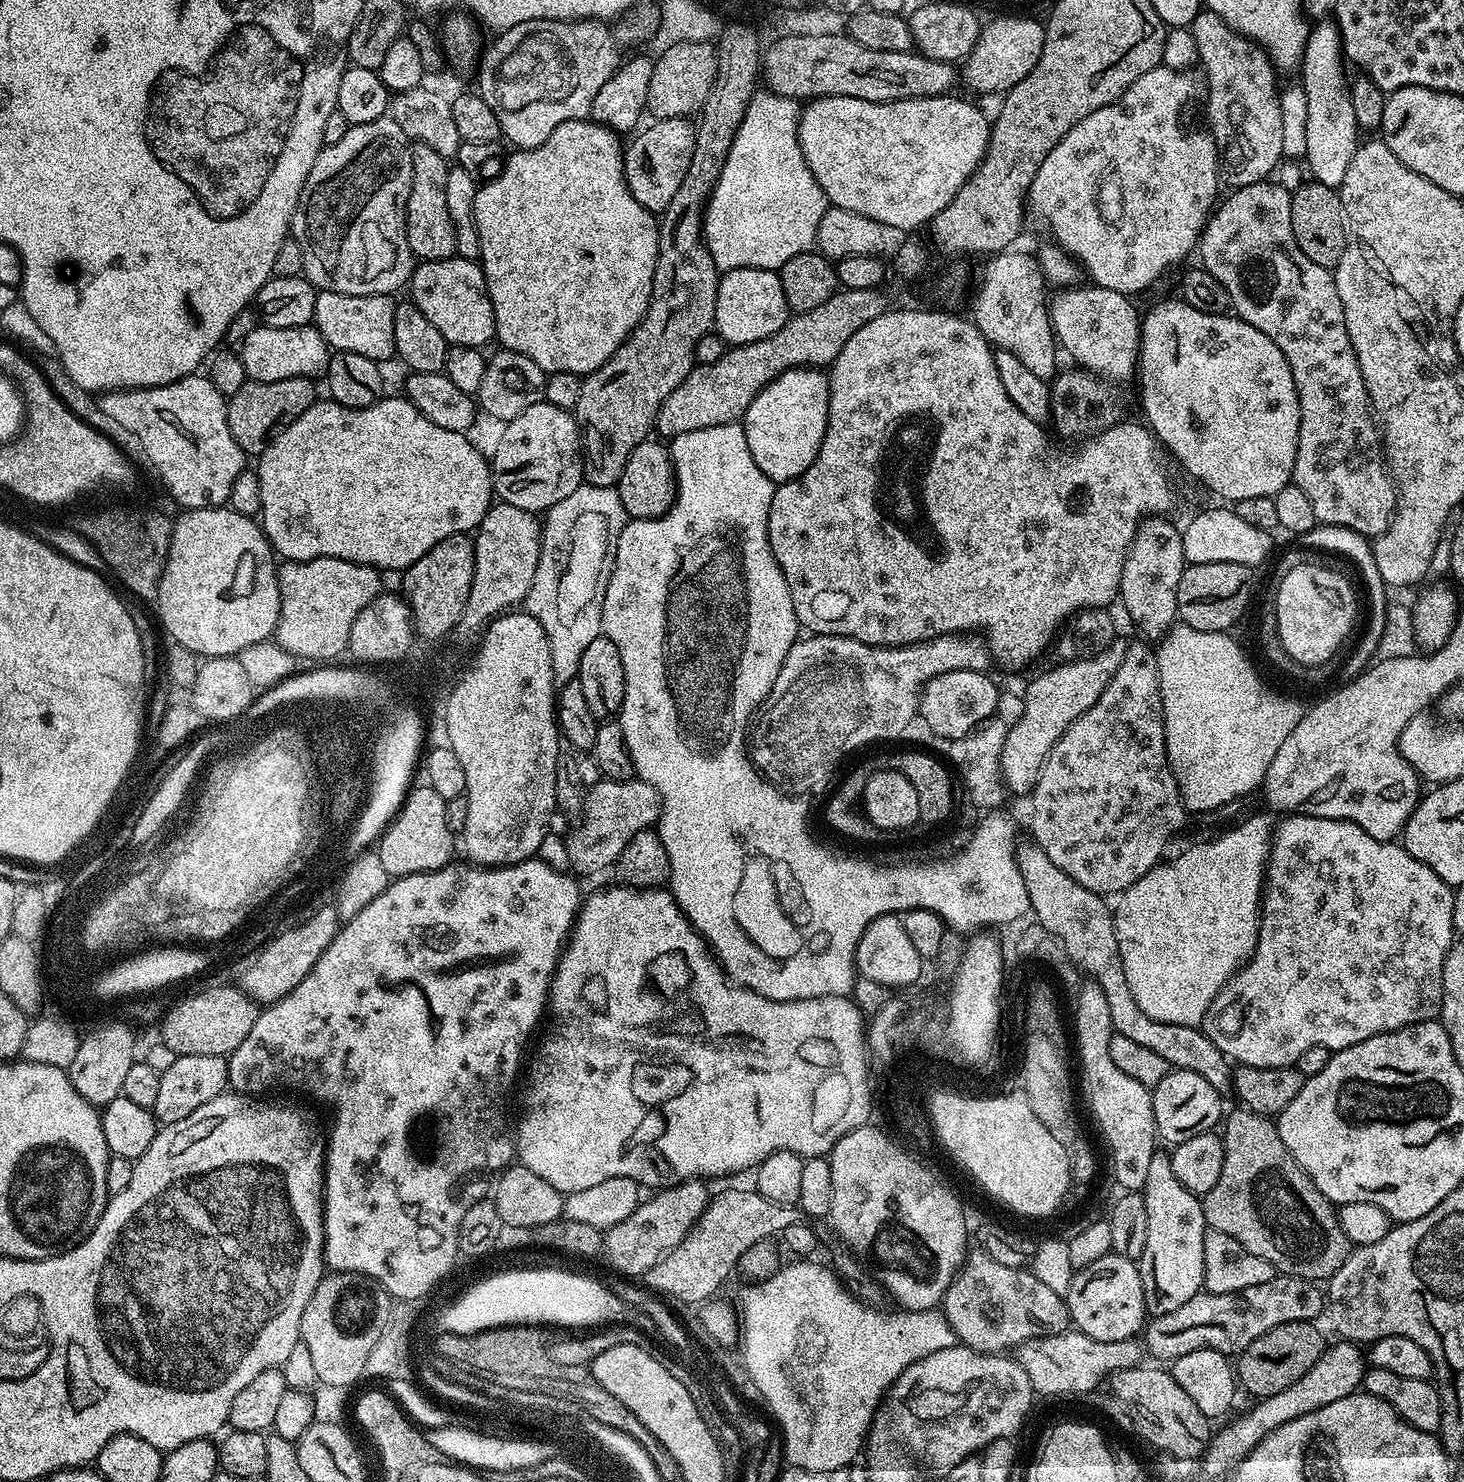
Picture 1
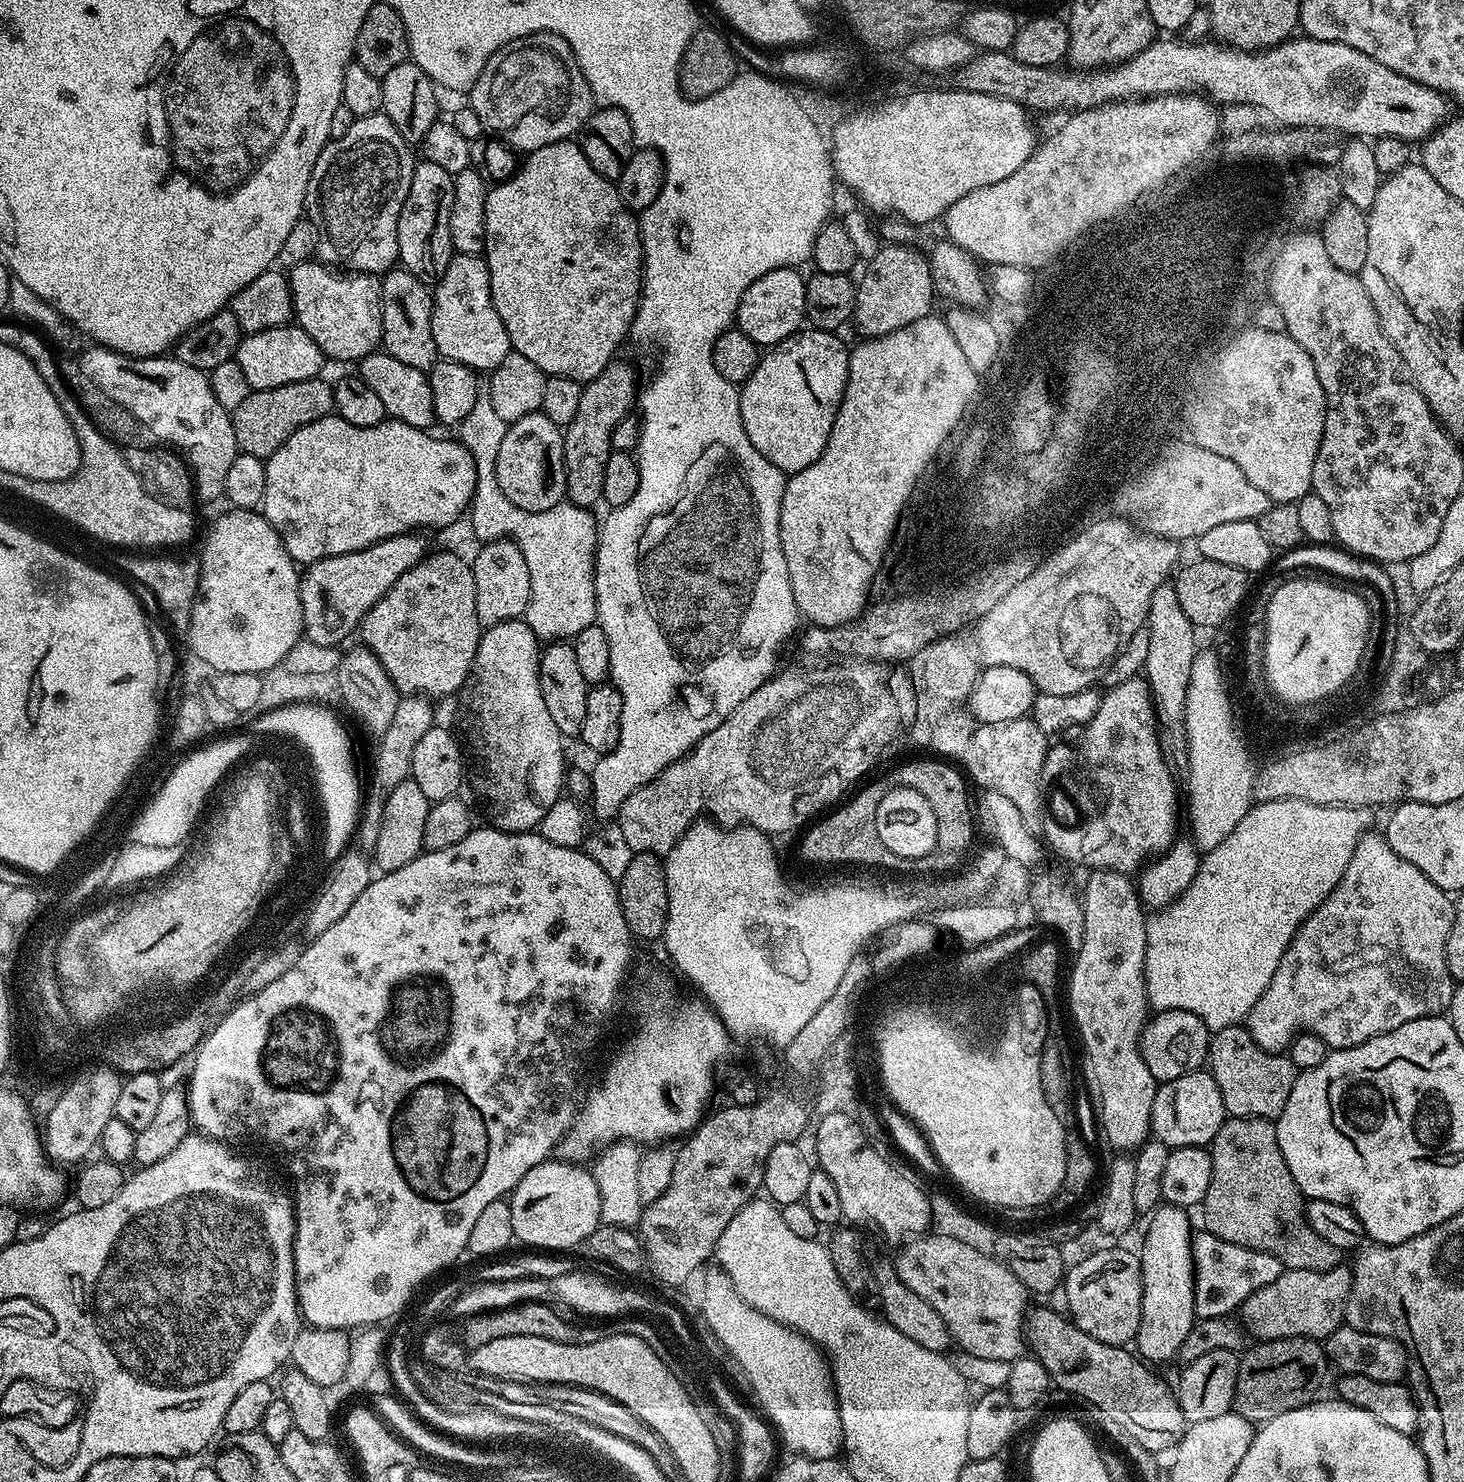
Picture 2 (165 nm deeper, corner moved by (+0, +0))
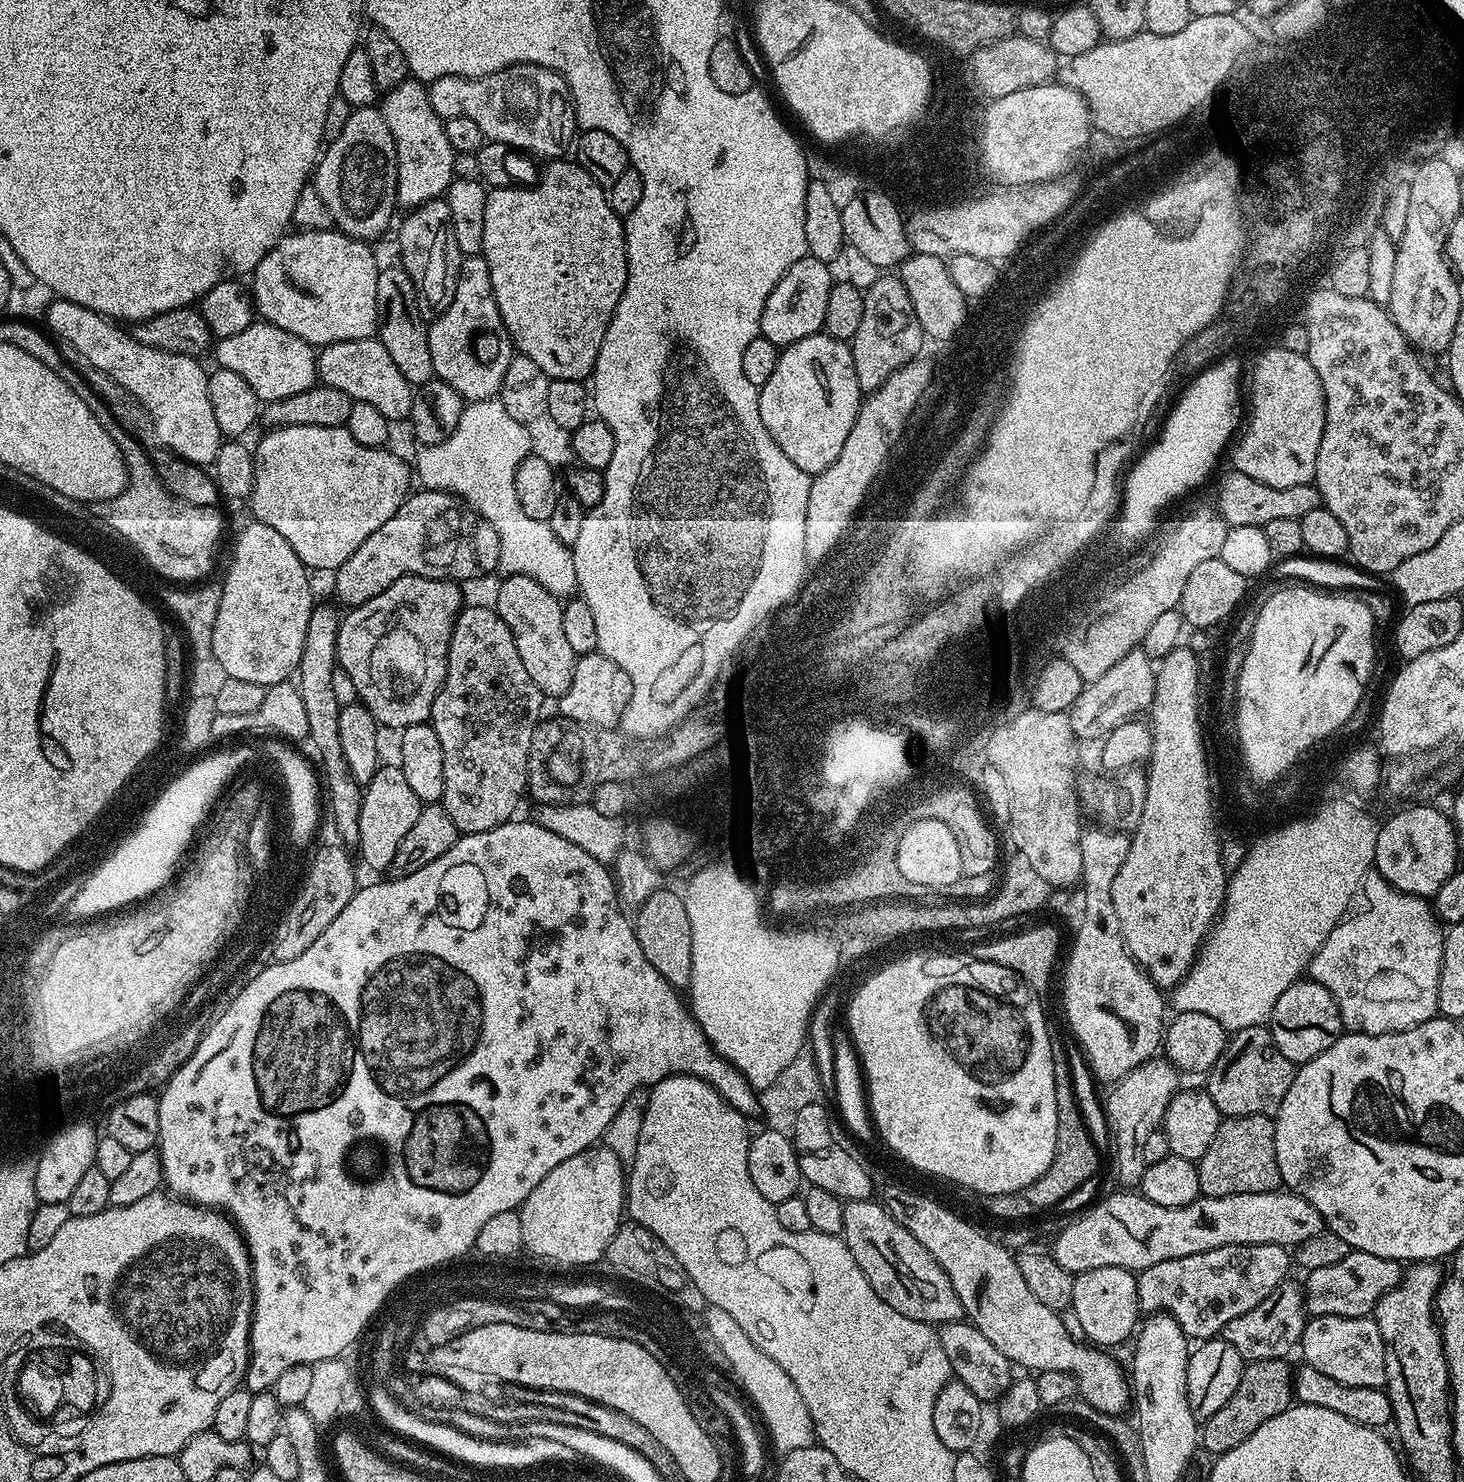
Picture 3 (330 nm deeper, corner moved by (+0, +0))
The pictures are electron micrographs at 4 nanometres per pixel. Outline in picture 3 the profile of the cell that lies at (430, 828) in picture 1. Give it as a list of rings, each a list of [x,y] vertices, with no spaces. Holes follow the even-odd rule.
[[[395,763],[387,764],[377,768],[374,778],[370,778],[370,782],[363,785],[358,818],[360,856],[366,867],[380,873],[394,862],[398,845],[413,828],[422,807],[418,794],[414,794],[414,789],[406,782],[406,774],[402,774],[402,770]]]

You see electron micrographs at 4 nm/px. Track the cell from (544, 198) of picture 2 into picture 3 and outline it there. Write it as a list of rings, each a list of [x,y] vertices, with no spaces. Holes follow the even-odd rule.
[[[552,158],[545,164],[548,165],[543,165],[540,179],[531,186],[507,186],[508,188],[496,189],[493,187],[489,191],[486,198],[486,223],[482,229],[482,255],[486,266],[490,266],[490,286],[498,302],[498,314],[502,314],[502,322],[506,326],[508,337],[512,339],[515,351],[530,358],[530,362],[536,363],[537,366],[542,366],[542,370],[551,379],[587,381],[602,350],[606,330],[612,325],[612,315],[616,313],[618,302],[626,290],[628,255],[624,241],[624,220],[610,206],[606,189],[575,159]]]

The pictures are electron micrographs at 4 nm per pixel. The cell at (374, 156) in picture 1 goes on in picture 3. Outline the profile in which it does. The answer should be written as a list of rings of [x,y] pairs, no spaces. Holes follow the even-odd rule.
[[[379,107],[371,108],[354,108],[350,114],[350,119],[346,122],[346,127],[342,129],[342,134],[338,134],[338,138],[334,138],[323,149],[322,155],[319,157],[318,163],[314,169],[314,187],[318,190],[318,194],[322,194],[322,202],[326,202],[327,208],[332,215],[333,225],[339,231],[345,232],[347,236],[353,236],[355,240],[365,242],[375,241],[375,236],[380,236],[388,228],[388,223],[392,220],[392,208],[397,207],[396,203],[396,147],[394,146],[394,138],[390,134],[390,126],[386,126],[386,118],[380,113]]]

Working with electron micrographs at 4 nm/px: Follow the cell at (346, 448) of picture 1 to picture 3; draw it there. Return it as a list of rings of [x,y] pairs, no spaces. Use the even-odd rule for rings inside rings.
[[[286,426],[285,428],[271,429],[265,431],[265,433],[265,436],[257,444],[254,444],[256,469],[254,470],[254,490],[250,497],[252,512],[256,515],[253,517],[259,523],[270,526],[273,530],[278,530],[278,534],[282,534],[282,538],[286,538],[286,542],[290,542],[294,554],[298,554],[300,561],[309,570],[321,568],[322,571],[331,573],[333,570],[341,568],[346,562],[346,558],[350,558],[350,554],[354,554],[354,550],[358,550],[358,546],[362,546],[362,542],[366,542],[366,538],[370,538],[370,534],[374,534],[374,530],[378,530],[378,526],[383,526],[387,520],[394,518],[396,511],[404,505],[404,501],[410,495],[410,489],[413,487],[411,484],[414,484],[414,476],[409,465],[408,468],[404,465],[403,458],[388,452],[387,447],[371,448],[370,446],[362,446],[362,442],[356,441],[354,434],[350,434],[347,427]]]

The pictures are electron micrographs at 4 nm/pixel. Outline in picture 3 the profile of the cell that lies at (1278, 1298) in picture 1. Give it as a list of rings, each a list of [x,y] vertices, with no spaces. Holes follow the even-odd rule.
[[[1349,1250],[1342,1262],[1334,1266],[1322,1266],[1322,1270],[1307,1273],[1306,1312],[1313,1316],[1368,1316],[1375,1309],[1380,1297],[1400,1285],[1401,1261],[1378,1258],[1378,1254],[1366,1254]]]

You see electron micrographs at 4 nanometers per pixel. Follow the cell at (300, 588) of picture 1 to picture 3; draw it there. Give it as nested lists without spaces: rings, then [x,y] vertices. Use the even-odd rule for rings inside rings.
[[[435,490],[413,491],[404,505],[383,526],[378,526],[341,568],[335,569],[336,596],[335,599],[341,605],[348,604],[349,609],[354,609],[360,604],[370,602],[370,598],[378,598],[382,590],[394,586],[398,578],[403,576],[425,576],[435,580],[455,580],[465,582],[475,576],[484,576],[487,572],[496,572],[500,567],[500,543],[498,542],[498,530],[486,522],[486,518],[472,511],[458,496],[450,492],[437,492]]]

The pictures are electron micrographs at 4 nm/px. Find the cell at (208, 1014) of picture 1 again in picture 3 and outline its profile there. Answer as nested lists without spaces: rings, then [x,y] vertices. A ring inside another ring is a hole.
[[[339,843],[336,844],[315,849],[311,857],[310,878],[300,885],[300,892],[291,897],[286,911],[279,917],[279,924],[270,944],[272,955],[277,961],[293,960],[298,958],[298,954],[303,954],[321,936],[322,930],[326,930],[326,926],[330,926],[330,922],[334,922],[334,918],[342,914],[346,902],[350,902],[350,898],[356,893],[358,881],[352,856],[348,853],[351,851]]]

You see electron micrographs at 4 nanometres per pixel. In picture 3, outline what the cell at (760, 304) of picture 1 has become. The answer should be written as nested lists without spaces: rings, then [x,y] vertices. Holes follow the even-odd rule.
[[[810,255],[798,258],[798,262],[794,262],[794,266],[786,270],[786,274],[782,274],[782,278],[766,298],[760,319],[760,335],[783,350],[794,342],[810,338],[815,332],[821,331],[833,283],[831,267],[825,261]]]

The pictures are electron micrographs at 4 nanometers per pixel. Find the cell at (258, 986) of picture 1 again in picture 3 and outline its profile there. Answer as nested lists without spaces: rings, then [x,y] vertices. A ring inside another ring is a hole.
[[[317,603],[310,614],[310,622],[306,625],[306,642],[302,646],[302,658],[298,669],[298,677],[300,676],[298,689],[303,707],[306,709],[309,726],[307,743],[312,743],[321,766],[328,771],[325,776],[322,776],[322,784],[325,789],[328,787],[328,808],[332,811],[336,832],[345,845],[356,846],[360,843],[358,818],[362,788],[357,784],[346,762],[346,754],[342,754],[342,734],[338,734],[338,718],[342,706],[338,702],[338,697],[334,695],[334,670],[338,667],[336,643],[342,612],[339,612],[341,609],[335,603],[332,604]]]

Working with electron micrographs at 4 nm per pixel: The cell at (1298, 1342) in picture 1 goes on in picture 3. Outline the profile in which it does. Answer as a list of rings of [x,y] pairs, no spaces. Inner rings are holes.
[[[1287,1359],[1282,1360],[1253,1360],[1245,1363],[1242,1378],[1238,1378],[1238,1390],[1230,1394],[1230,1402],[1218,1410],[1208,1420],[1203,1421],[1198,1432],[1198,1440],[1213,1457],[1234,1450],[1238,1442],[1246,1442],[1262,1422],[1282,1414],[1293,1403],[1292,1377],[1294,1375],[1293,1365],[1288,1365]]]

